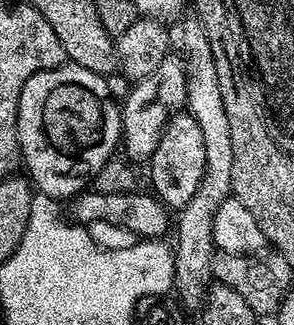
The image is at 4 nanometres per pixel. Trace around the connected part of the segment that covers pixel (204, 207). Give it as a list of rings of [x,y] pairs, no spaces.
[[[189,17],[184,23],[184,51],[188,68],[186,107],[202,128],[202,145],[206,145],[206,169],[202,173],[202,181],[198,181],[198,193],[190,197],[185,207],[179,208],[180,220],[177,223],[175,220],[174,223],[174,235],[176,231],[174,291],[175,294],[180,294],[180,299],[186,306],[200,309],[203,308],[204,297],[213,282],[214,213],[218,213],[218,205],[222,205],[222,201],[226,201],[232,195],[230,168],[234,166],[234,144],[230,142],[230,121],[226,121],[226,105],[222,105],[222,89],[218,89],[218,73],[214,69],[210,43],[200,20],[195,17]]]

